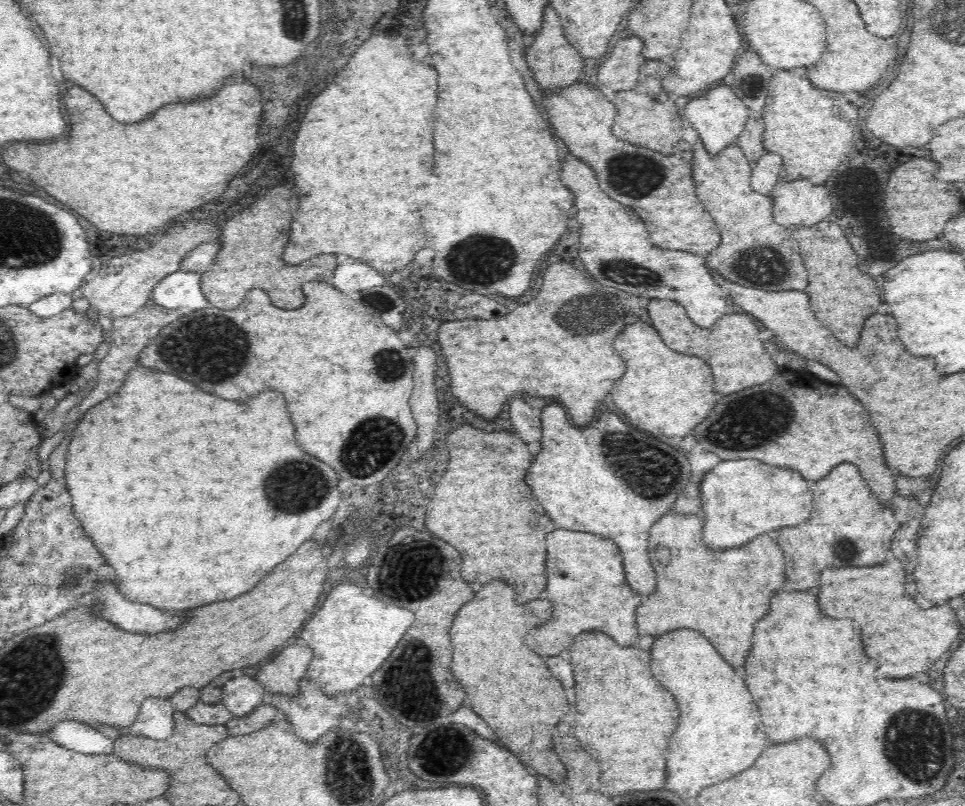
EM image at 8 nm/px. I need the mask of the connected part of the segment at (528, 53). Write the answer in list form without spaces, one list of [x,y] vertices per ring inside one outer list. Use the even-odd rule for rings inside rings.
[[[549,2],[545,6],[541,27],[537,30],[533,43],[524,49],[524,55],[527,57],[529,70],[533,72],[533,78],[538,82],[541,91],[544,89],[556,90],[576,84],[584,67],[584,58],[566,40],[560,17]]]

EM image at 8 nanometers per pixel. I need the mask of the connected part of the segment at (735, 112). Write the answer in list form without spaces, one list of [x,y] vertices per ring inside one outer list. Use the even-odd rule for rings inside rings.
[[[726,82],[712,86],[706,94],[699,94],[700,98],[693,98],[688,102],[681,113],[686,124],[696,128],[699,138],[704,140],[704,147],[710,155],[717,155],[723,148],[736,143],[736,140],[744,130],[750,110],[732,91]]]

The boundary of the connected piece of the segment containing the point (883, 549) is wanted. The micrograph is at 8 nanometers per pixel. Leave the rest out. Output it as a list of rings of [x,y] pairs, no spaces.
[[[854,464],[836,466],[826,478],[814,486],[814,510],[812,516],[798,526],[780,528],[778,544],[786,560],[786,576],[794,586],[784,590],[808,590],[818,586],[820,572],[824,568],[846,568],[846,566],[872,566],[886,560],[892,536],[900,528],[900,522],[892,516],[894,512],[884,506],[862,480]]]

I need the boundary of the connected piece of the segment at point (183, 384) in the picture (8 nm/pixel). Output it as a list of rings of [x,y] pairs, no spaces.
[[[138,365],[126,377],[120,390],[104,402],[90,408],[72,430],[72,440],[66,450],[66,486],[72,495],[74,515],[82,523],[84,532],[94,538],[94,544],[104,555],[106,564],[115,570],[118,591],[132,602],[152,604],[166,610],[188,610],[202,604],[220,600],[232,600],[244,592],[250,592],[262,576],[266,576],[276,564],[294,554],[302,542],[313,538],[316,528],[326,523],[343,505],[338,489],[339,478],[332,466],[316,460],[300,450],[294,438],[294,426],[286,410],[284,394],[276,390],[264,390],[248,402],[222,400],[208,392],[202,392],[194,384],[153,368]]]

